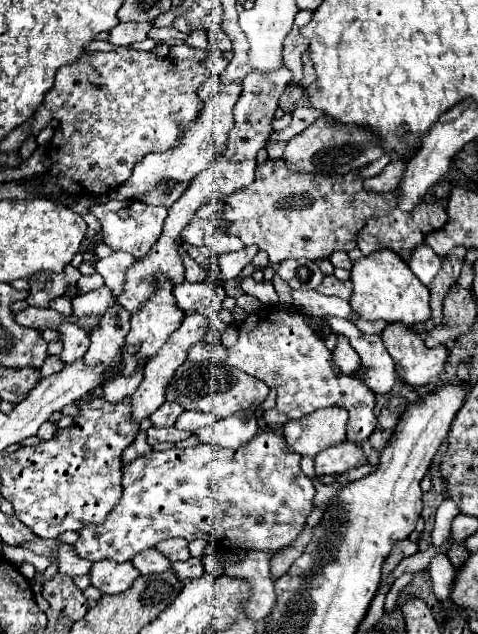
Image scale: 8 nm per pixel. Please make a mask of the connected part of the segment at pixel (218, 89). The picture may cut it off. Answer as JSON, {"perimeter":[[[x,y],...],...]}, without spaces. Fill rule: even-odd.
{"perimeter":[[[218,82],[214,86],[210,98],[204,100],[204,108],[200,110],[198,118],[194,122],[190,122],[190,126],[186,128],[186,134],[182,134],[182,138],[178,140],[180,144],[166,152],[146,154],[146,158],[136,164],[132,176],[122,186],[118,186],[116,190],[112,190],[108,194],[110,200],[140,200],[148,190],[152,190],[162,180],[190,182],[196,174],[206,170],[206,166],[210,166],[212,160],[226,148],[228,130],[234,126],[232,108],[234,108],[236,100],[240,98],[240,92],[242,92],[242,82],[230,82],[230,84]]]}

